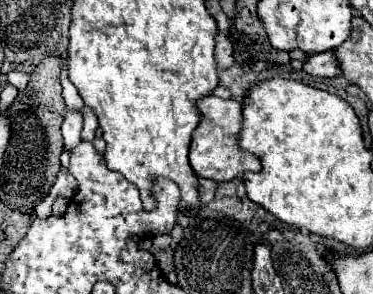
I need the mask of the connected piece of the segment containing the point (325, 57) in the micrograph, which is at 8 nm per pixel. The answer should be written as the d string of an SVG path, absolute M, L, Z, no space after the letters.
M330 51L310 55L304 63L304 71L308 75L318 75L318 77L336 77L340 73L338 61L336 61L334 53L330 53Z

